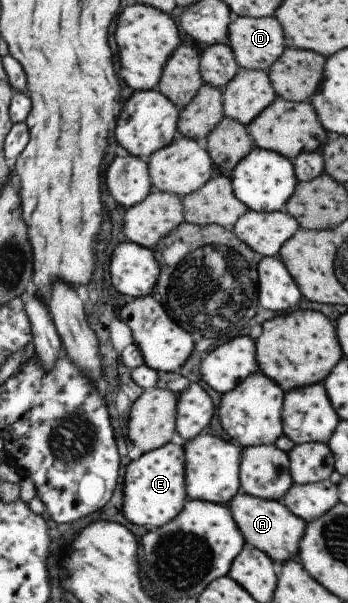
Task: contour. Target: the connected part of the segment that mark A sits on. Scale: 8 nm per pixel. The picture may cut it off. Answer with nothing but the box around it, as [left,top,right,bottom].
[227,494,306,565]

